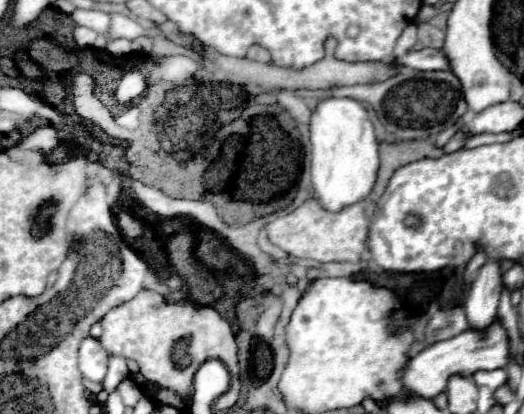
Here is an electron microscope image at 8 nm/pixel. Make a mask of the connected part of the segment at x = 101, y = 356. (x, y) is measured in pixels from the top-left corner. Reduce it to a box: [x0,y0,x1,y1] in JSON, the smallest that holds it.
[79,337,109,383]

